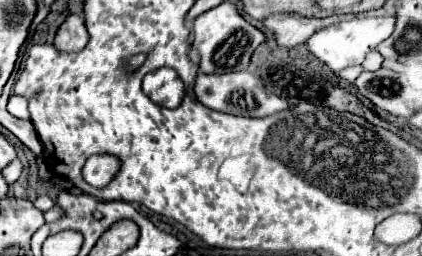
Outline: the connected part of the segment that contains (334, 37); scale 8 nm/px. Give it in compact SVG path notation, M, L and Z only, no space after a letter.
M354 17L350 21L340 21L326 29L320 29L312 37L306 39L306 49L316 55L322 63L326 63L334 73L346 69L350 65L360 65L368 51L376 49L382 41L390 37L394 31L394 17Z

